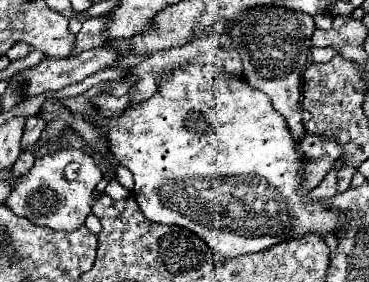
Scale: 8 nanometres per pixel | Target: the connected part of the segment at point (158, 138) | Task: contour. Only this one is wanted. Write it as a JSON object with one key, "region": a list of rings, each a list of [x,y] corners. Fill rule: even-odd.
{"region":[[[187,64],[163,76],[159,92],[143,100],[143,104],[127,108],[127,112],[118,117],[100,118],[93,98],[99,94],[121,98],[131,91],[136,81],[102,82],[89,88],[85,94],[63,98],[59,102],[75,118],[91,122],[101,130],[117,162],[133,172],[133,195],[149,220],[173,224],[201,236],[201,240],[223,258],[261,252],[283,240],[301,238],[307,232],[319,236],[337,234],[345,220],[343,212],[323,208],[319,202],[309,202],[307,194],[295,194],[295,188],[301,184],[301,154],[283,116],[275,112],[267,94],[253,90],[239,76],[215,70],[211,64]]]}

